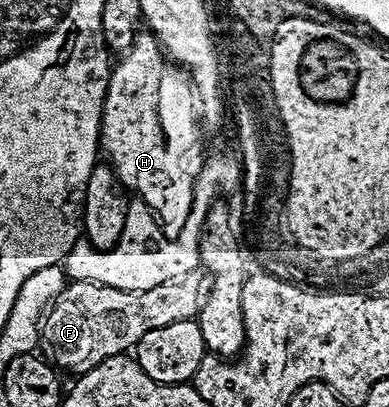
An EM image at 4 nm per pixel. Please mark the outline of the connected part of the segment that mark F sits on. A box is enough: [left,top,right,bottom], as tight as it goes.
[39,277,198,370]

